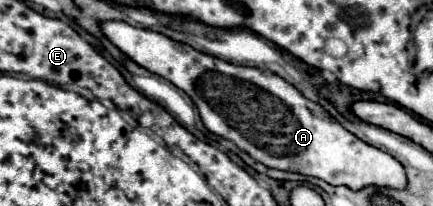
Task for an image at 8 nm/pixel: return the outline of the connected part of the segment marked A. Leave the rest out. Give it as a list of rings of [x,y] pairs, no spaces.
[[[102,22],[102,30],[136,64],[184,90],[210,132],[232,140],[264,166],[314,176],[332,186],[348,186],[350,190],[362,190],[366,186],[404,190],[408,186],[406,170],[396,158],[350,134],[320,104],[304,98],[280,76],[224,62],[188,44],[174,42],[164,34],[134,28],[126,22]]]

